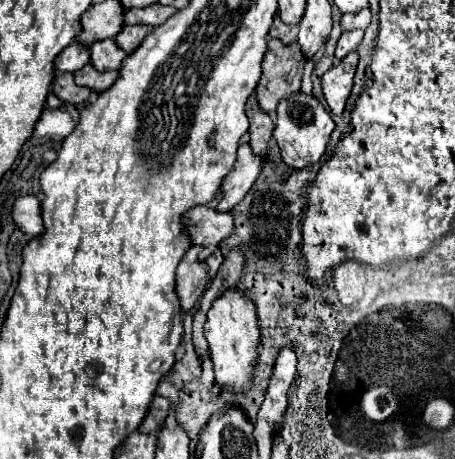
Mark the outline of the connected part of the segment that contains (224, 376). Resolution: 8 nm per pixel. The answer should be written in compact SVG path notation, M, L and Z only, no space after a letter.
M230 288L216 298L212 308L208 310L208 320L204 324L206 340L210 344L210 358L214 362L214 374L220 388L228 388L232 392L244 392L252 386L254 364L258 358L260 330L256 322L256 306L240 288Z

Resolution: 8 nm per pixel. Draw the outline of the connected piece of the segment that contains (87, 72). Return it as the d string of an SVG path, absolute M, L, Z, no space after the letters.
M86 64L82 70L74 72L74 82L78 86L86 86L94 92L104 92L106 88L110 88L114 84L114 80L118 78L118 72L96 72L92 64Z

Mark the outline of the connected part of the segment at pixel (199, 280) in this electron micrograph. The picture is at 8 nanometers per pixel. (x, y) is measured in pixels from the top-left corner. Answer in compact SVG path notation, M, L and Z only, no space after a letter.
M190 248L176 268L176 294L180 296L180 306L188 312L196 300L202 296L208 284L204 264L198 262L200 248Z

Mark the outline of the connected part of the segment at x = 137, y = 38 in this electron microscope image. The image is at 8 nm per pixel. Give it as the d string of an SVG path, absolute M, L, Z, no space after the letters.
M134 24L134 26L122 26L122 30L116 34L114 42L124 50L124 52L134 52L138 48L138 44L144 40L144 36L150 32L152 28L148 26L140 26L140 24Z

